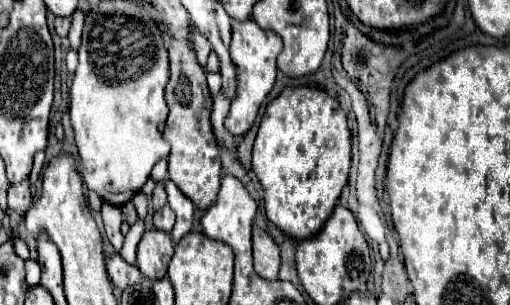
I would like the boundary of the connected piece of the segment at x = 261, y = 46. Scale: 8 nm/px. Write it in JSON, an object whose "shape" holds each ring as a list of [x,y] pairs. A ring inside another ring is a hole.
{"shape":[[[247,20],[245,24],[233,22],[233,38],[229,46],[229,56],[233,64],[237,66],[237,92],[231,98],[231,108],[225,118],[225,128],[233,136],[245,136],[251,130],[261,102],[267,98],[267,94],[271,92],[275,84],[275,76],[277,76],[275,58],[279,52],[281,52],[281,38],[273,36],[273,32],[265,32],[257,28],[253,20]]]}

